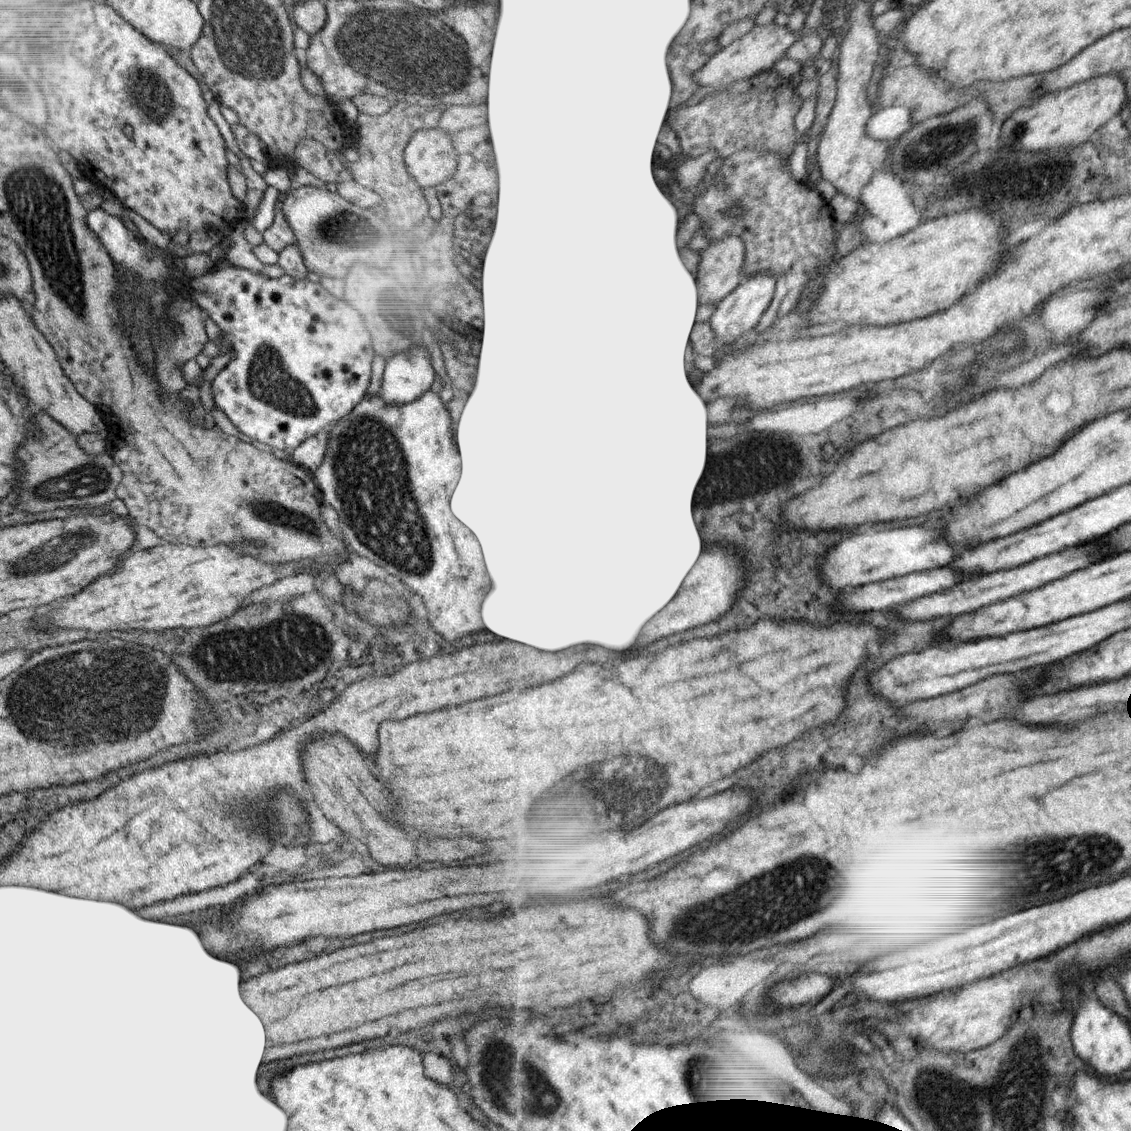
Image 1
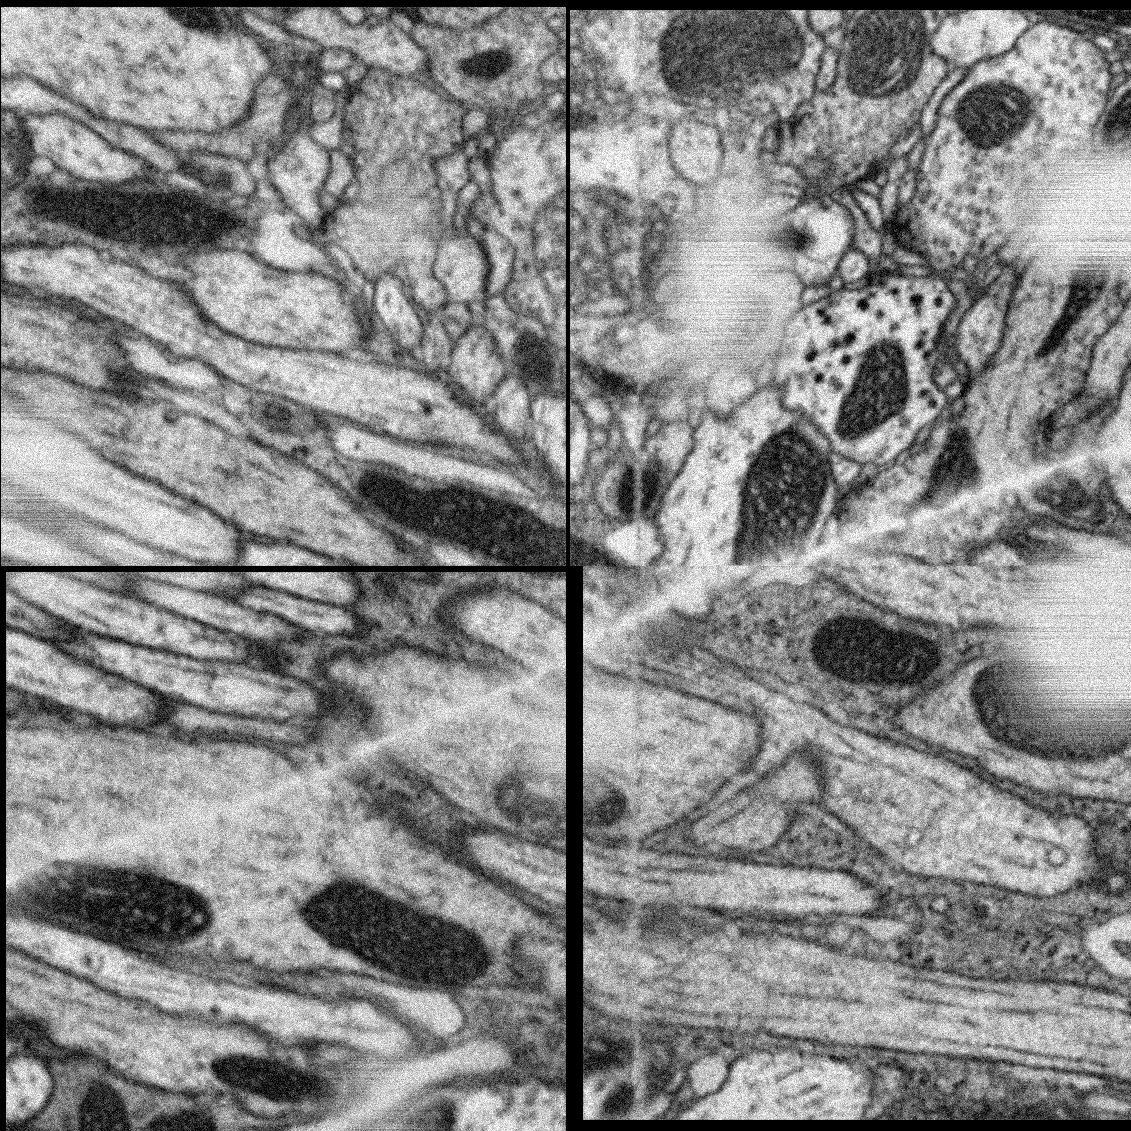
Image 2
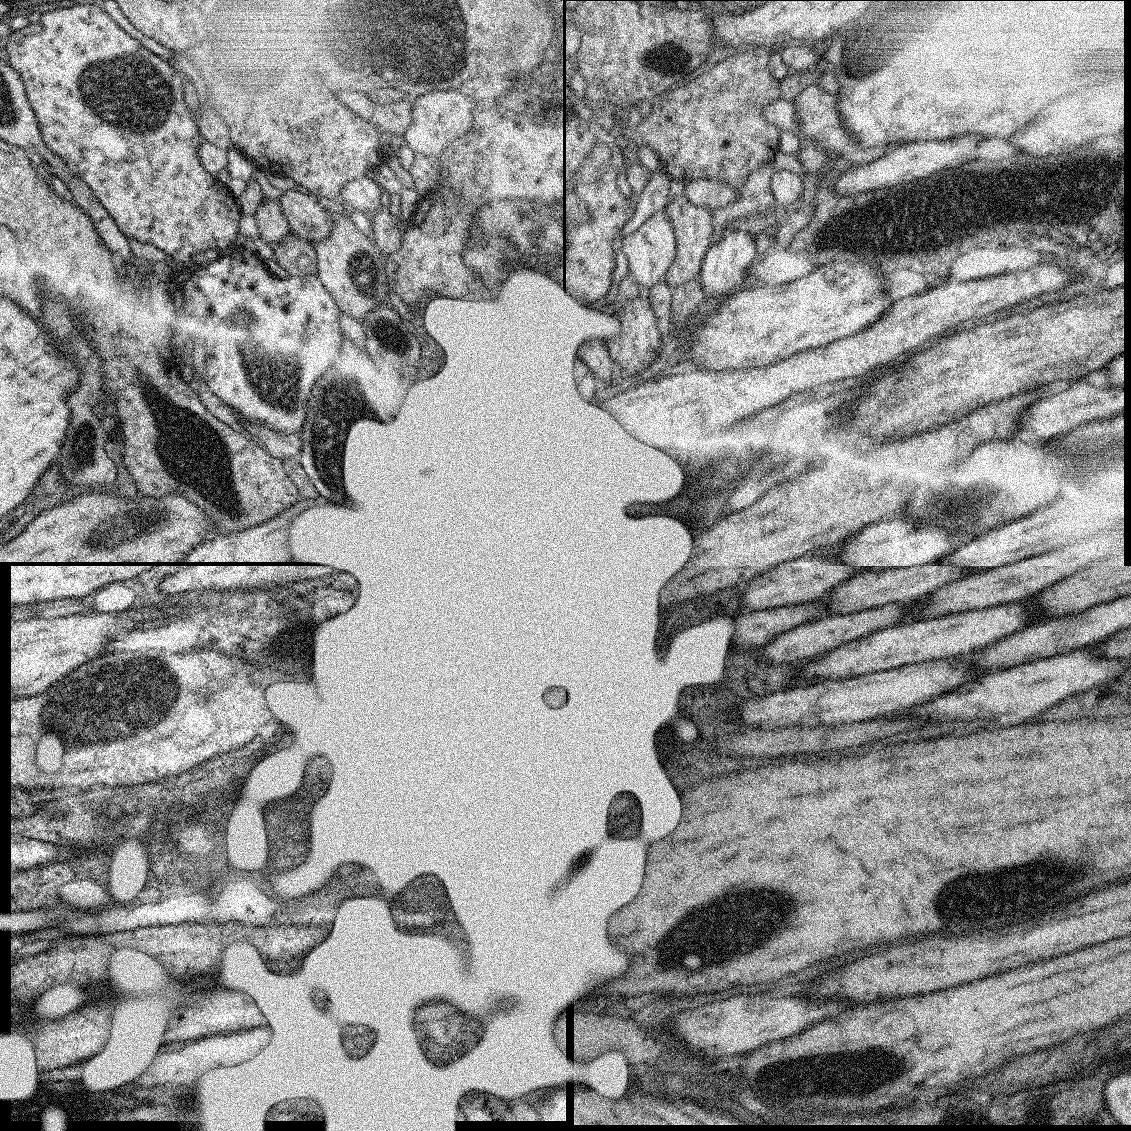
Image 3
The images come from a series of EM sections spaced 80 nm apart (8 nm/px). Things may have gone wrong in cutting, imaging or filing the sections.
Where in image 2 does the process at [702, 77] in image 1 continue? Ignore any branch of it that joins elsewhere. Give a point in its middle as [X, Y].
[384, 46]

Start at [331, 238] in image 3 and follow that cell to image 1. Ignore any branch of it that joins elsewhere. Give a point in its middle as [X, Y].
[390, 316]

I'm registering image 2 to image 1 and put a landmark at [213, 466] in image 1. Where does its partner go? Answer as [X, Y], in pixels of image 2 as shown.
[941, 482]

